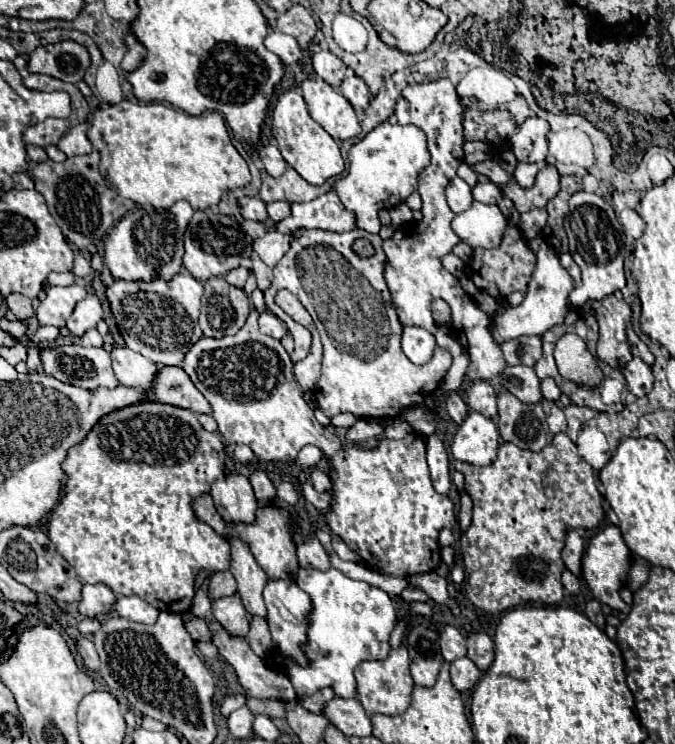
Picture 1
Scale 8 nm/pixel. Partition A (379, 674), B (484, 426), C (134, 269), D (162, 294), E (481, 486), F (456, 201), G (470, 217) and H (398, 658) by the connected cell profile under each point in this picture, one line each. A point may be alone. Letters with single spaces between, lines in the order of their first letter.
A H
B
C
D
E
F
G

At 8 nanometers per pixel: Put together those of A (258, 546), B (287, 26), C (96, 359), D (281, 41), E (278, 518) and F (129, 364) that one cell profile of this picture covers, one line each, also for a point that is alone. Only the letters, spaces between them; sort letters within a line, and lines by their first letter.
A E
B
C
D
F

